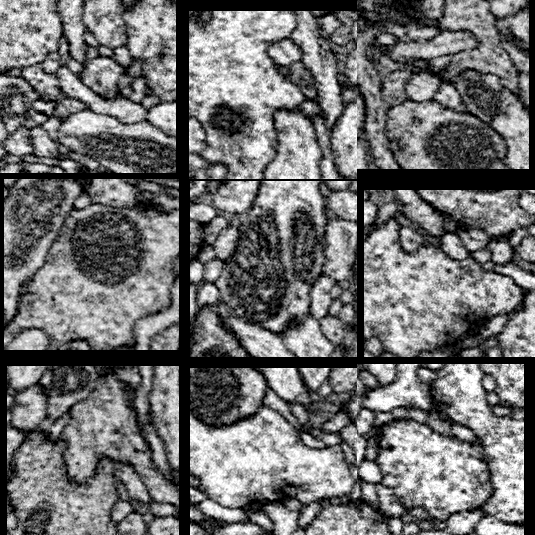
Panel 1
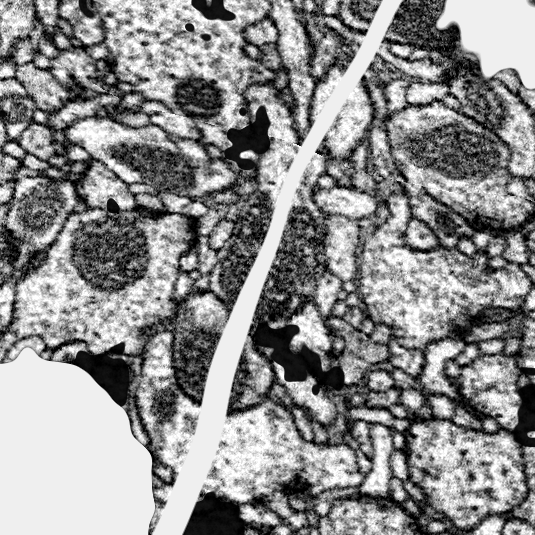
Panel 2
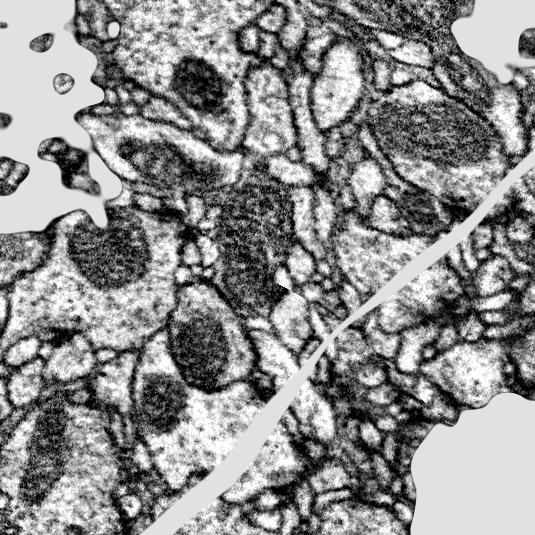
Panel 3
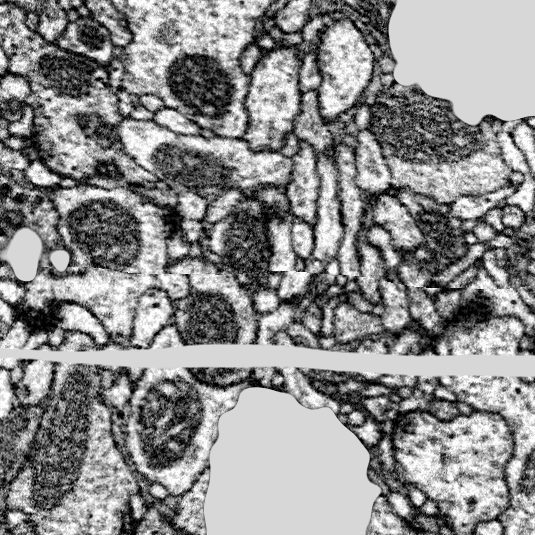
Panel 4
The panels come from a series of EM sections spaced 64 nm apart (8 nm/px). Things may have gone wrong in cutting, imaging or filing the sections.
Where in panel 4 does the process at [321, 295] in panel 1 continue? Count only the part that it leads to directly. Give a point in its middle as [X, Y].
[303, 242]

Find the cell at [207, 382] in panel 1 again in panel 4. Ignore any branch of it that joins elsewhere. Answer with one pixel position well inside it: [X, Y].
[218, 321]

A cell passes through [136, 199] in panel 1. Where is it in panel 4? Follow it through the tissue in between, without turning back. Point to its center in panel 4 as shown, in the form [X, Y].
[64, 87]

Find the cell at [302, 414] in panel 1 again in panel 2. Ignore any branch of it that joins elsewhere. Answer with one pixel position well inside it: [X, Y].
[322, 438]

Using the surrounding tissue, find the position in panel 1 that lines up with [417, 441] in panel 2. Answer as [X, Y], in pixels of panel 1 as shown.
[386, 440]

